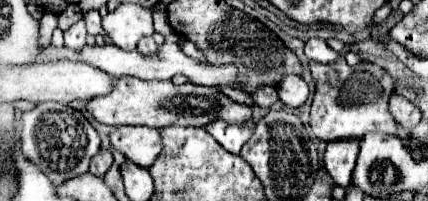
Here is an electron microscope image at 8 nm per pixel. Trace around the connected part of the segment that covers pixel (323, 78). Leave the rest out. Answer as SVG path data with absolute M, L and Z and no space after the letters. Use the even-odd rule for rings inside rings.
M339 59L331 65L309 63L311 75L315 79L315 97L311 105L311 131L321 141L345 141L361 139L365 133L379 131L387 135L397 135L397 123L393 121L387 101L395 91L395 81L391 75L375 63L361 63L349 67L345 59Z

